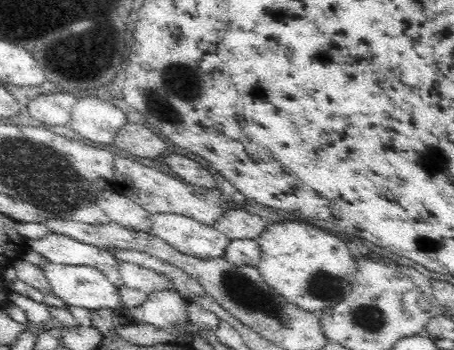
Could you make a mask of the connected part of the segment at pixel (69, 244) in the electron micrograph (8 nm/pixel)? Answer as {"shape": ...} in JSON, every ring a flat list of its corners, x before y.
{"shape":[[51,233,37,240,28,239,26,246,55,264,89,266,100,270,107,280,124,286,119,275,117,259,105,248,83,244,62,234]]}

